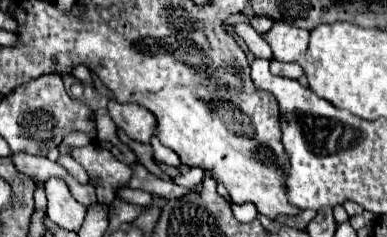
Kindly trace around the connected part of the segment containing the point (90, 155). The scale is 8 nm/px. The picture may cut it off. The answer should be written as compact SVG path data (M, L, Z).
M98 144L74 148L72 158L80 162L88 172L90 180L94 180L98 202L104 202L104 204L112 204L112 200L116 198L114 194L116 188L126 186L132 174L132 168L128 164L122 164L110 154L110 150Z

